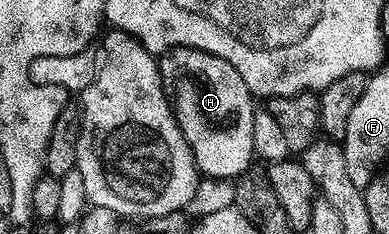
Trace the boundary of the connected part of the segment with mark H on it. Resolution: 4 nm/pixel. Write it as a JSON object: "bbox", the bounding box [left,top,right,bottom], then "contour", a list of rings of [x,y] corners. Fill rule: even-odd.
{"bbox":[158,47,258,180],"contour":[[[173,47],[159,56],[158,62],[164,91],[168,94],[172,112],[182,129],[182,137],[186,137],[190,145],[197,172],[210,179],[239,180],[249,170],[247,167],[251,165],[252,159],[257,158],[254,149],[254,113],[258,107],[252,104],[254,96],[246,81],[242,81],[242,73],[238,73],[230,61],[222,61],[222,57],[214,57],[193,47]]]}

